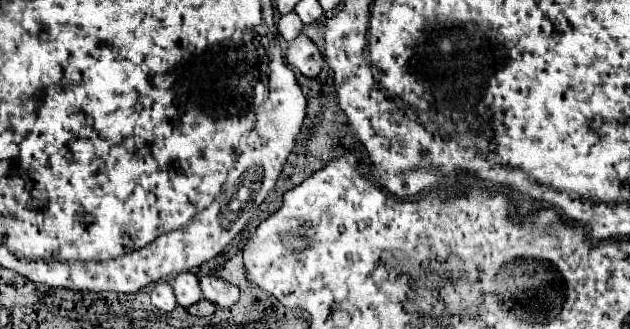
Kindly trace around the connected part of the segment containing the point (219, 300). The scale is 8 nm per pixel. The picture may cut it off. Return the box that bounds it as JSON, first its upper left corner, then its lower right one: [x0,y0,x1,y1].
[199,276,239,308]

